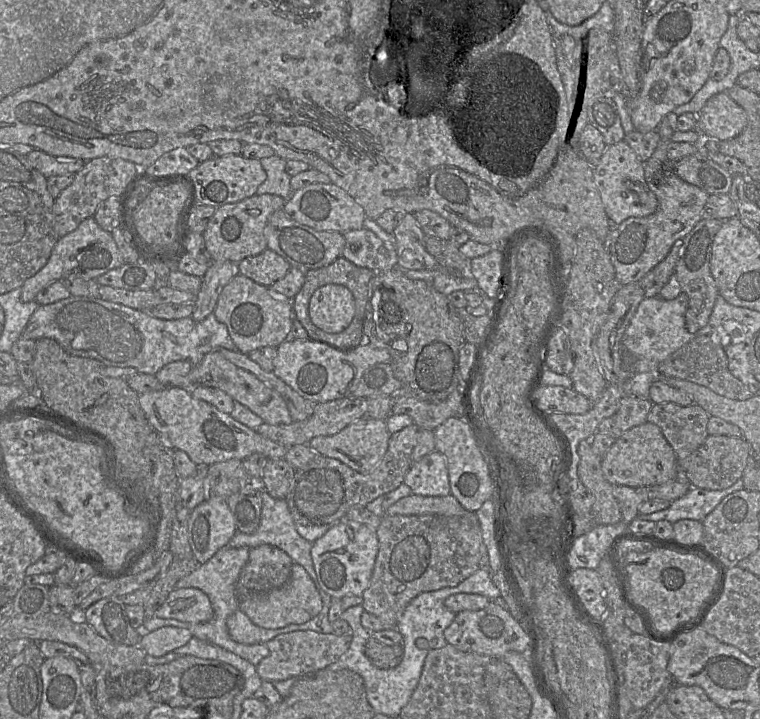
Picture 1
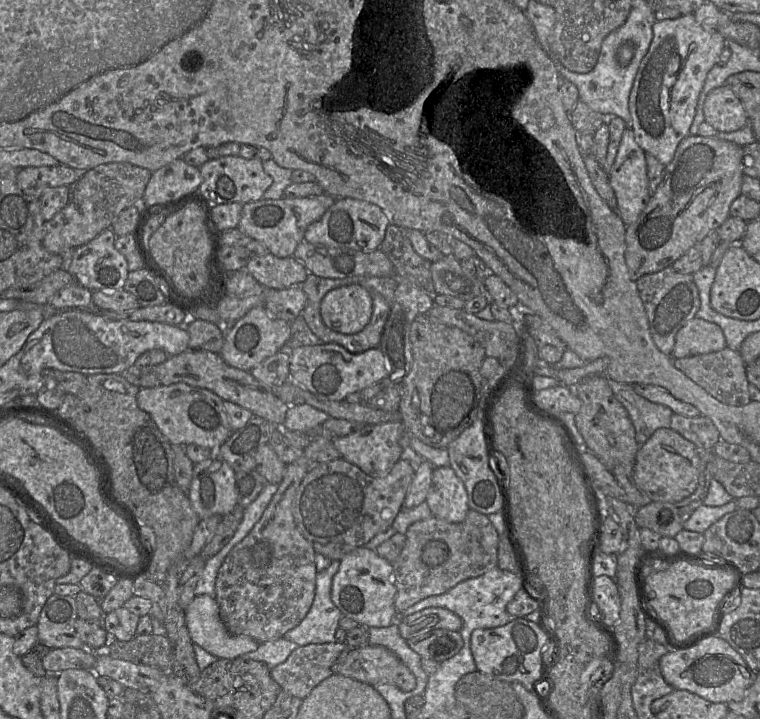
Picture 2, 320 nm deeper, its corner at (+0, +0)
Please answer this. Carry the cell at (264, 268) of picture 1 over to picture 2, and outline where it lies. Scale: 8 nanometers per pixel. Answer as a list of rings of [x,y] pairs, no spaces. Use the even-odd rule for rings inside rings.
[[[271,253],[249,259],[245,269],[260,285],[272,289],[301,286],[308,276],[305,265],[293,256],[279,258]]]

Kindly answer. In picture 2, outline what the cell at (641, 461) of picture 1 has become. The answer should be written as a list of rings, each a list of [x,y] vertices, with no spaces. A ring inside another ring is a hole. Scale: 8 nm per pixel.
[[[659,428],[638,449],[633,468],[636,485],[654,502],[676,503],[697,488],[700,474],[700,450],[671,428]]]

